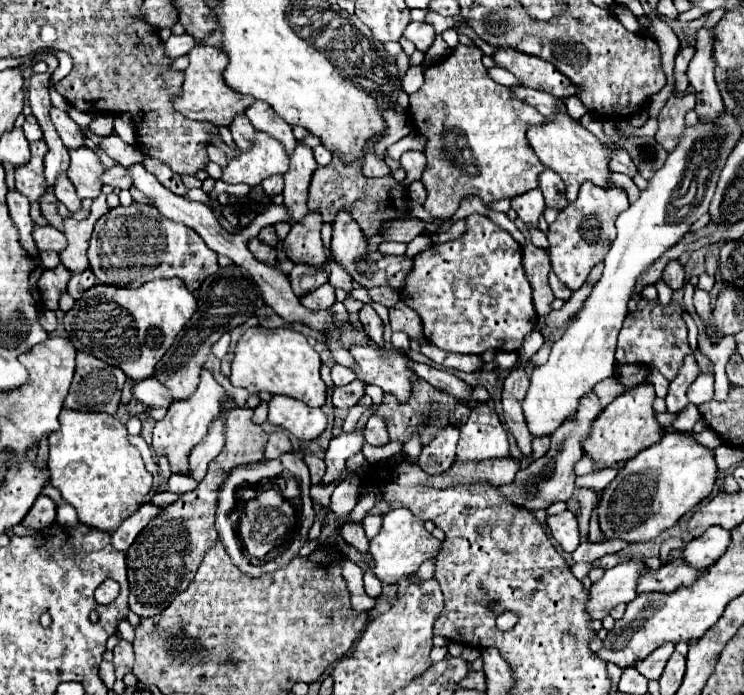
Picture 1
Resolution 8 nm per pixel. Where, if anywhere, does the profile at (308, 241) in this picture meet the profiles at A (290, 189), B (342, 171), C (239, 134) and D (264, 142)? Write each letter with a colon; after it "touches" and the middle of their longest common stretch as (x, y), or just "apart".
A: touches (302, 217)
B: touches (318, 212)
C: apart
D: apart

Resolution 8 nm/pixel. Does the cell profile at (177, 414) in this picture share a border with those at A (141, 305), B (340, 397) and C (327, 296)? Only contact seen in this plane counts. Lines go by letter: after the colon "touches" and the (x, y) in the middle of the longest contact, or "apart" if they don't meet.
A: apart
B: apart
C: apart

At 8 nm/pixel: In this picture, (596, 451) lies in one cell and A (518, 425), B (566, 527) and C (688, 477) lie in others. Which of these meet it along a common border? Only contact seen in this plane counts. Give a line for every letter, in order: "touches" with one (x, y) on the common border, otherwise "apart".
A: apart
B: apart
C: touches (646, 448)

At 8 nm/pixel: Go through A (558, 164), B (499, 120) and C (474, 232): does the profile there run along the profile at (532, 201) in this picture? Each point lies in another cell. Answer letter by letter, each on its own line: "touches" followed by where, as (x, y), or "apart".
A: apart
B: touches (525, 192)
C: apart

